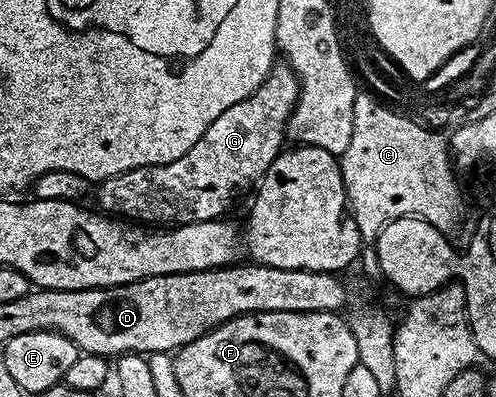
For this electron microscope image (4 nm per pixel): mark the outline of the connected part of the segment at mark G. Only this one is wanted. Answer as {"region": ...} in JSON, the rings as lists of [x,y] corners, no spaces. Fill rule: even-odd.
{"region":[[[287,63],[274,64],[273,70],[263,79],[261,86],[251,95],[247,95],[247,99],[227,107],[227,111],[223,111],[223,115],[219,115],[219,119],[215,119],[215,123],[207,127],[207,131],[203,131],[199,143],[195,143],[195,147],[191,147],[187,155],[179,155],[179,159],[171,163],[135,167],[100,182],[95,189],[95,197],[97,193],[97,201],[102,205],[100,208],[105,211],[117,208],[122,213],[118,213],[122,218],[145,227],[190,225],[224,218],[228,214],[225,212],[232,207],[233,200],[249,184],[252,186],[260,182],[267,167],[271,167],[273,160],[282,153],[287,141],[285,124],[297,105],[300,90],[297,72]]]}

